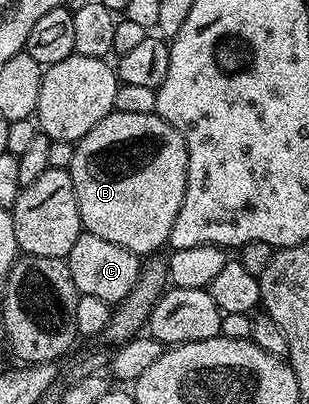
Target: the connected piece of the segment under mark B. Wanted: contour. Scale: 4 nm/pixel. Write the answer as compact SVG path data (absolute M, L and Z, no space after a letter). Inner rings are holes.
M119 112L108 113L108 115L99 123L95 123L95 127L91 127L91 131L87 131L87 135L83 135L83 139L76 142L73 146L73 158L69 164L69 174L75 183L75 199L79 203L79 215L81 216L82 230L91 235L99 235L99 239L107 239L107 243L119 243L119 247L127 247L127 251L138 255L153 255L160 245L164 246L168 242L171 235L171 227L175 223L175 215L179 215L179 207L185 198L185 184L187 183L187 147L183 143L183 139L179 135L179 131L175 131L175 127L171 127L162 117L158 117L156 113L148 113L147 115L123 115Z

